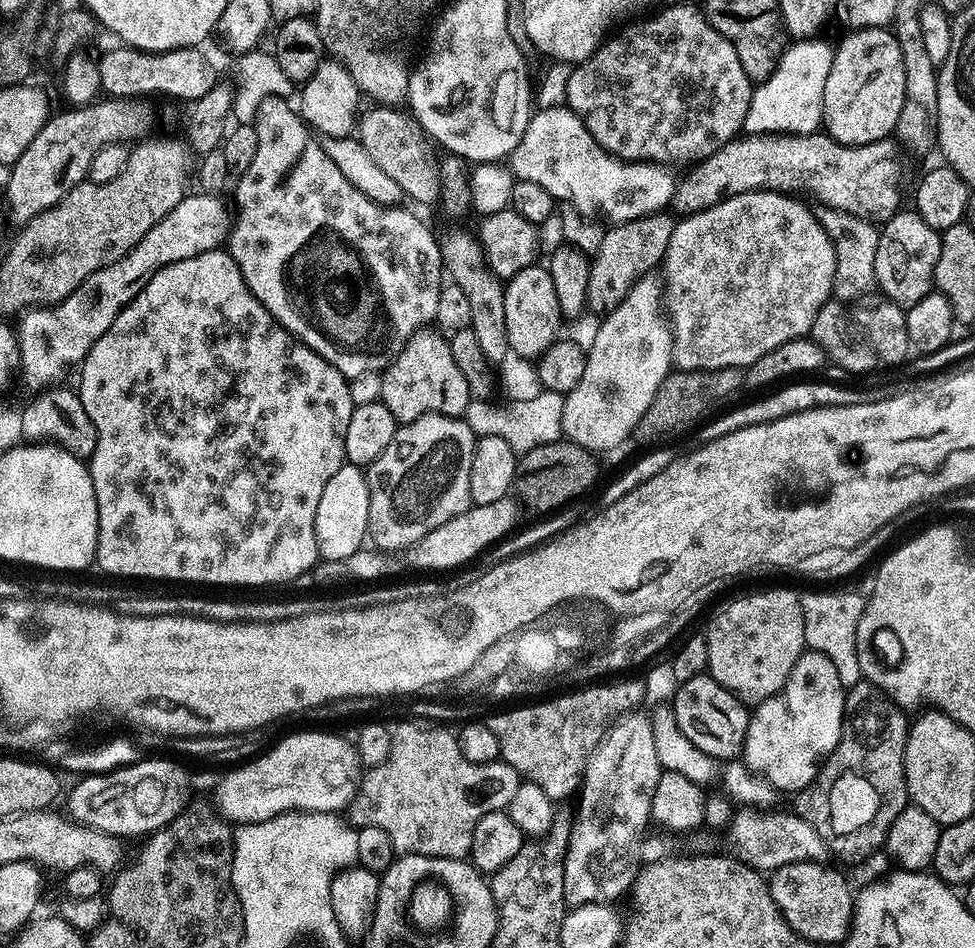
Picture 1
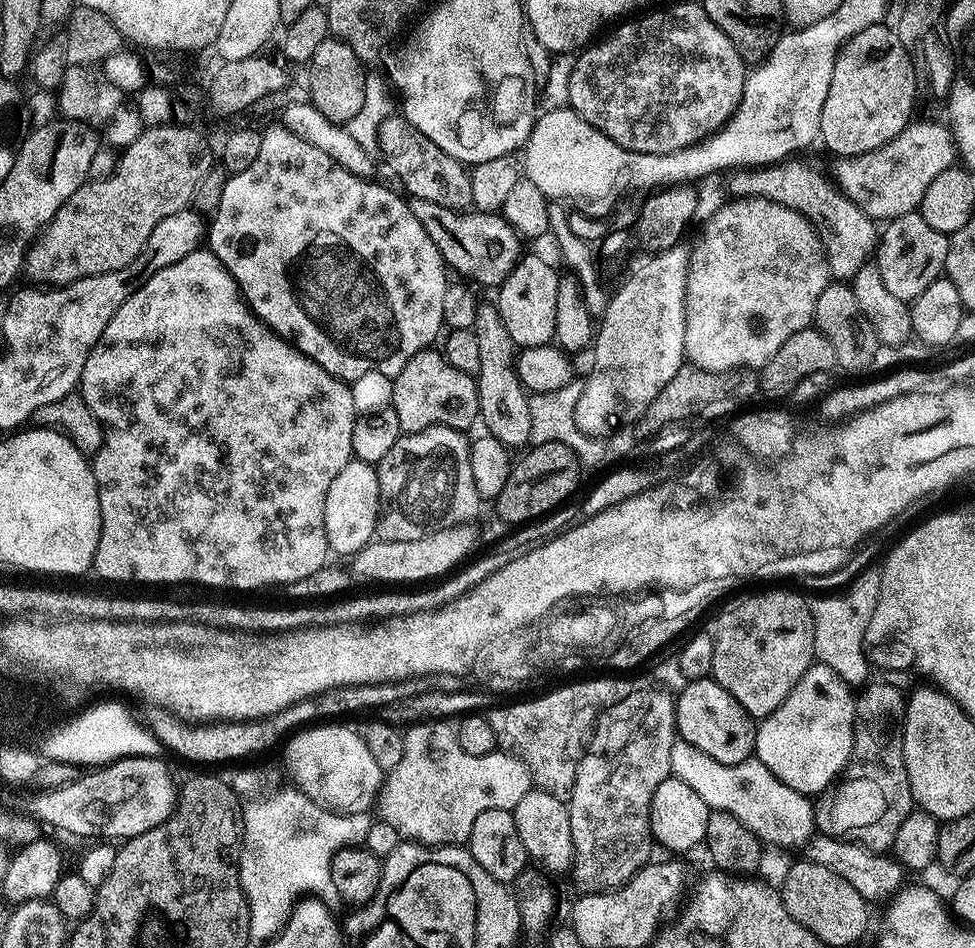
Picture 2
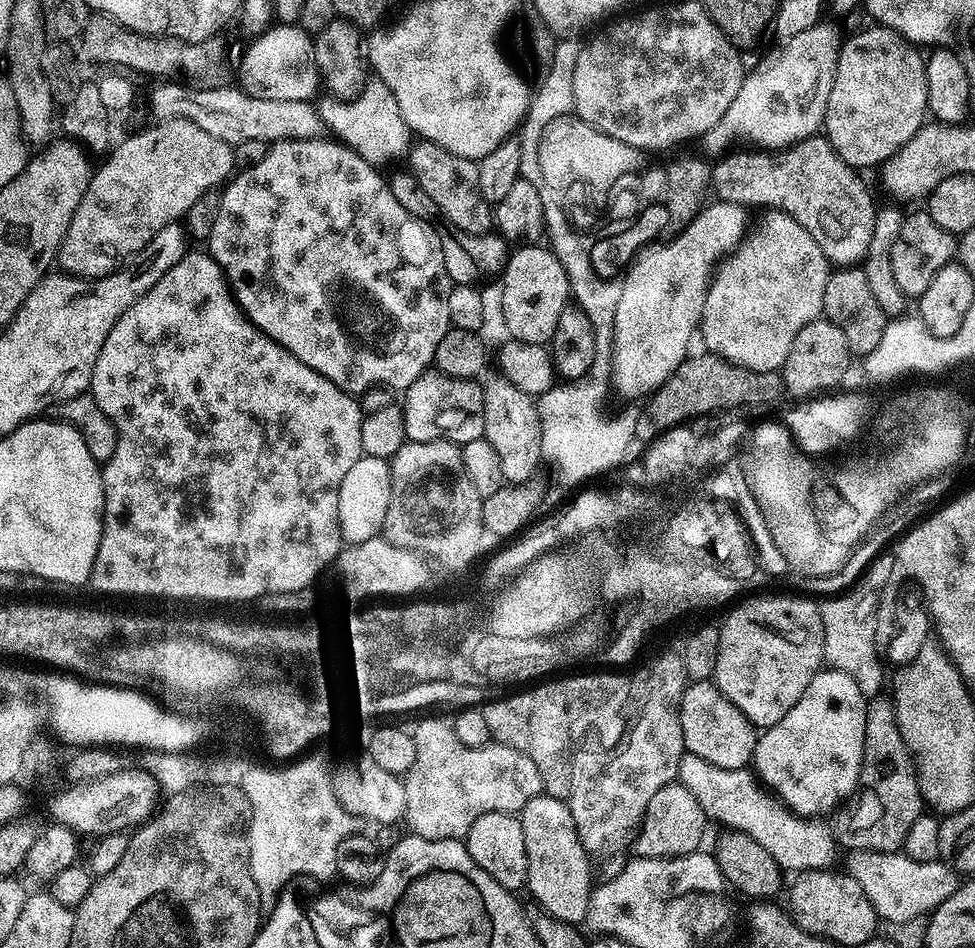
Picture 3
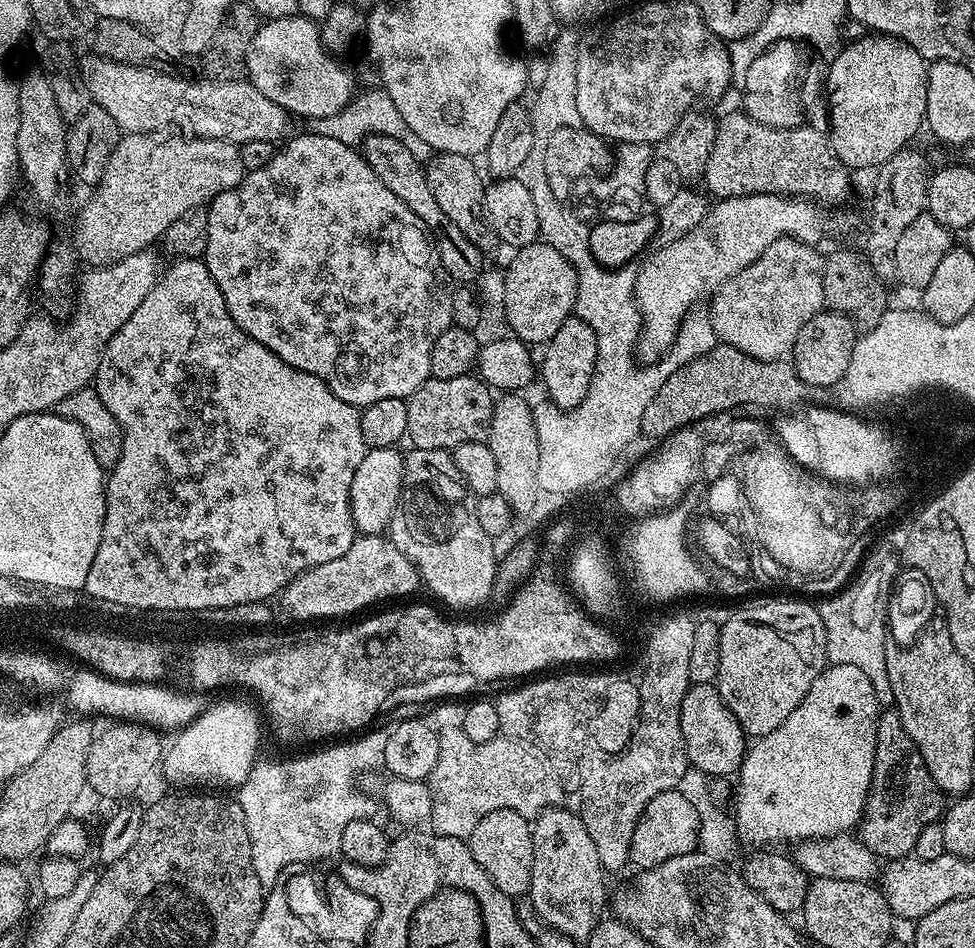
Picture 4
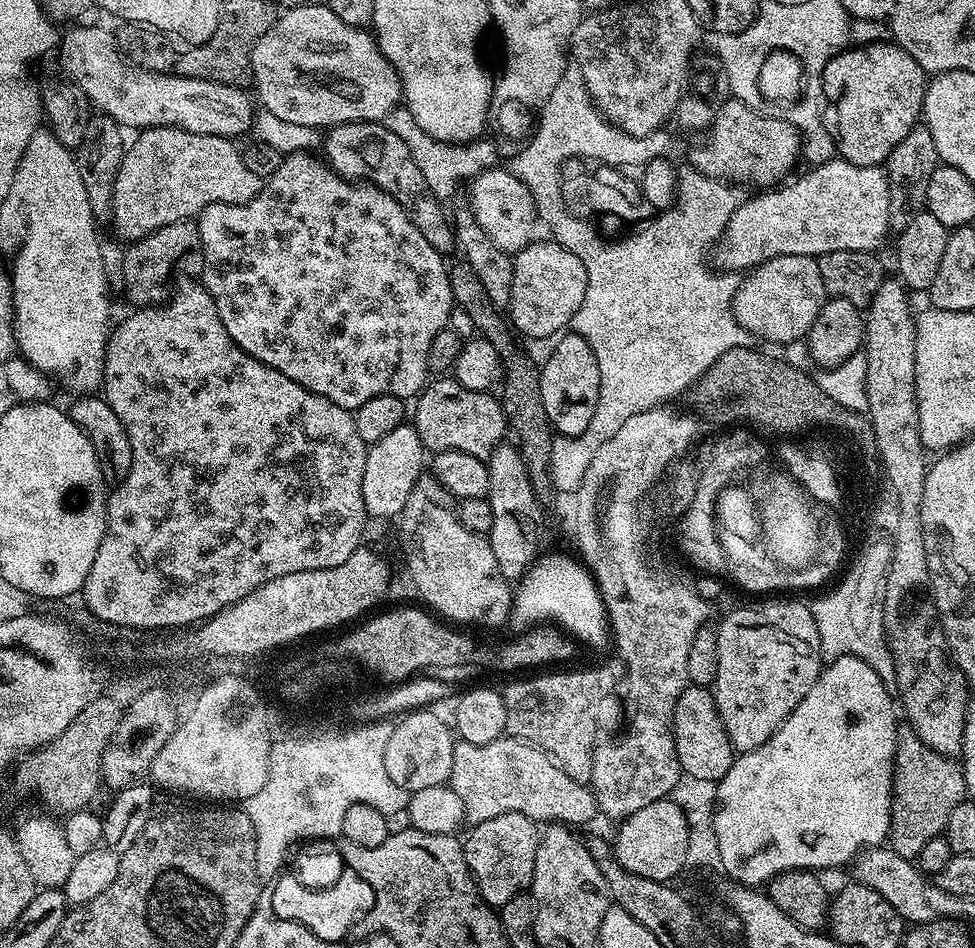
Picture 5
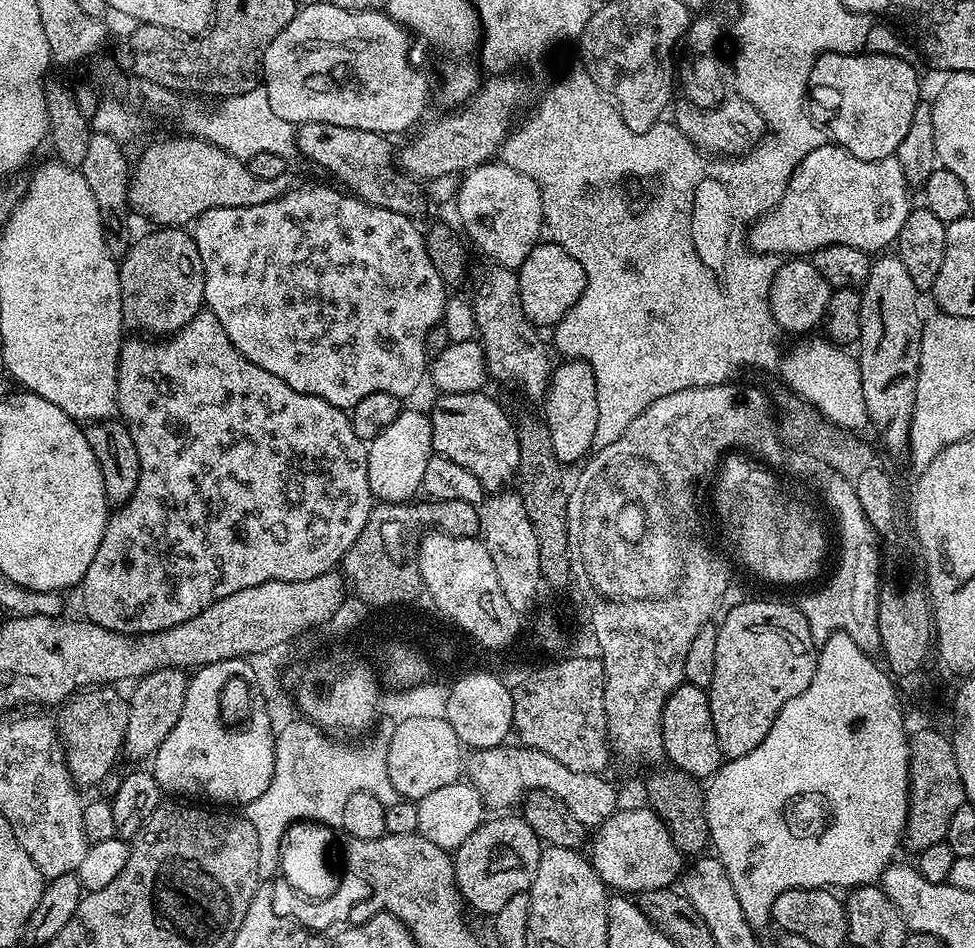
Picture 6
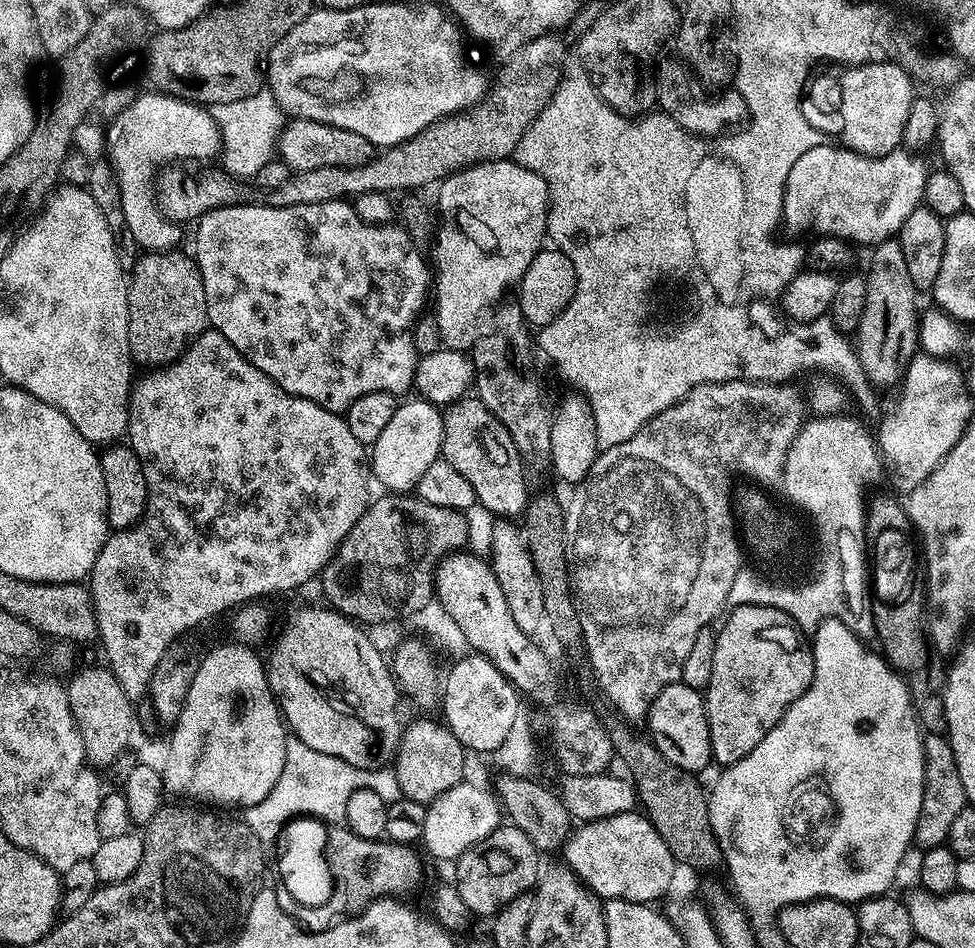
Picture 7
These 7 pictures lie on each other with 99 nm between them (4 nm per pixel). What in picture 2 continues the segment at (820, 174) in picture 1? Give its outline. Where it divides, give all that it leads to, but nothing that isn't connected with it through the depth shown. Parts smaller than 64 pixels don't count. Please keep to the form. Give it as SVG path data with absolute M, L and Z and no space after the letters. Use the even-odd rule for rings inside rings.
M909 123L907 128L878 150L870 150L861 156L845 156L835 161L836 188L874 222L887 222L917 211L926 186L930 186L930 182L934 182L942 170L953 167L957 159L952 135L943 123L916 123Z

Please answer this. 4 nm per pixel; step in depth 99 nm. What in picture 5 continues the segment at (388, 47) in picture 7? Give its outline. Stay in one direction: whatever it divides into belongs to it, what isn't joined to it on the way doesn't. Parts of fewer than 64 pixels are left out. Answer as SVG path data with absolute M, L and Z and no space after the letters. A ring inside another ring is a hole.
M327 3L320 4L300 4L297 8L292 8L288 13L277 15L276 24L270 30L266 30L266 34L262 34L262 38L252 47L252 74L251 79L256 80L257 97L268 96L267 107L271 111L278 114L278 118L298 123L301 126L310 126L317 130L327 130L338 124L353 124L356 120L374 120L383 121L392 111L394 111L402 100L400 91L400 75L394 70L394 66L382 54L382 50L376 44L376 37L371 31L364 28L355 28L353 24L342 22L342 18L338 18L338 14L334 14L328 9ZM316 24L324 24L324 29L319 32Z

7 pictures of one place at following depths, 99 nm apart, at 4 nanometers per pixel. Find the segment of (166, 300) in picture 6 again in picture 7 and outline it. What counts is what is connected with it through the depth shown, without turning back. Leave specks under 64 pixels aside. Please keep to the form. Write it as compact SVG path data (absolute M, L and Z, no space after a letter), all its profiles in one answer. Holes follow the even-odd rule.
M169 250L167 252L148 252L141 255L137 264L130 273L128 281L128 352L132 355L133 365L146 368L145 370L160 370L165 366L172 365L179 360L185 352L188 351L189 345L192 344L201 334L209 331L208 307L206 306L206 290L202 286L200 269L197 268L195 259L191 255L182 256L179 252Z

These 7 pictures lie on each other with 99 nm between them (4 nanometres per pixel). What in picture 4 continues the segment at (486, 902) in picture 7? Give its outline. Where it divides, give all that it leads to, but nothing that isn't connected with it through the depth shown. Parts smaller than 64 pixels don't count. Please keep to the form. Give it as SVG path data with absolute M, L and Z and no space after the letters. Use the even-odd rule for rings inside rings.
M494 810L494 814L486 814L486 818L474 826L474 834L468 836L466 843L474 862L486 870L490 882L494 882L502 894L519 898L527 893L534 870L534 838L529 817L514 810Z

